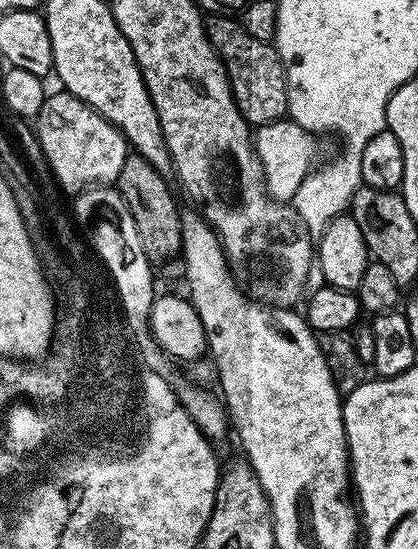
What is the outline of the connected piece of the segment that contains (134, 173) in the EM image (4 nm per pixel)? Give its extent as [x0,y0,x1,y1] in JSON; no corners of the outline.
[117,153,183,259]

